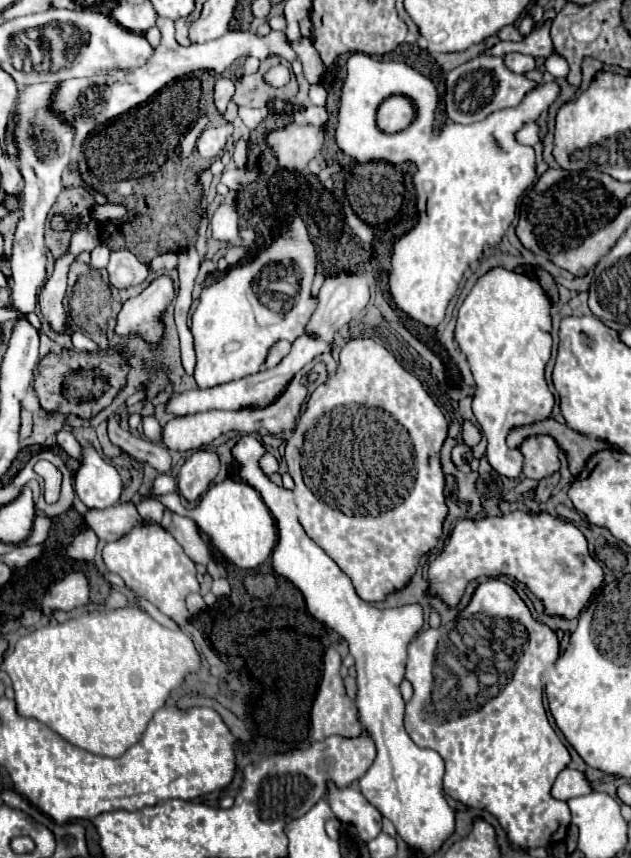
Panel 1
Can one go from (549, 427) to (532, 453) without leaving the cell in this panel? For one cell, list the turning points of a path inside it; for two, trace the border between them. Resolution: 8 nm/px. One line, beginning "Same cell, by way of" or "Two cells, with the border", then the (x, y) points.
Two cells, with the border (518, 449), (521, 446), (521, 443), (523, 443), (523, 441), (526, 441), (529, 437), (534, 437), (537, 435), (546, 435), (553, 437), (561, 451)

